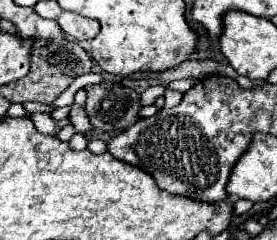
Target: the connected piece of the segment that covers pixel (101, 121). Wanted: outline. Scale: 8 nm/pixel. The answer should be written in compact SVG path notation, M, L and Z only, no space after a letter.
M103 81L101 85L87 85L85 111L95 129L105 133L121 133L139 121L143 109L139 93L121 83Z

